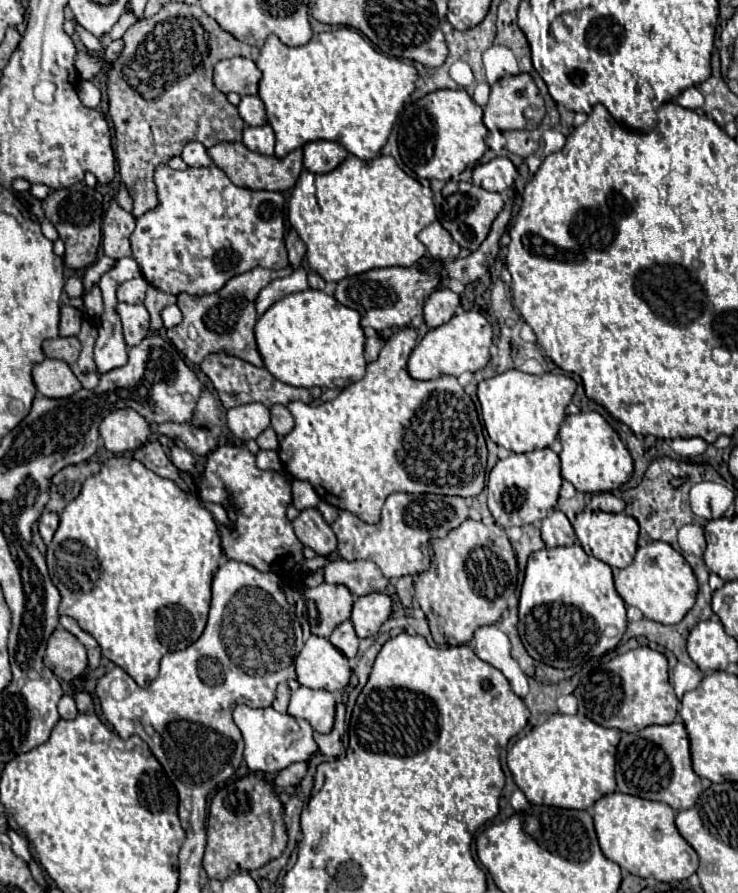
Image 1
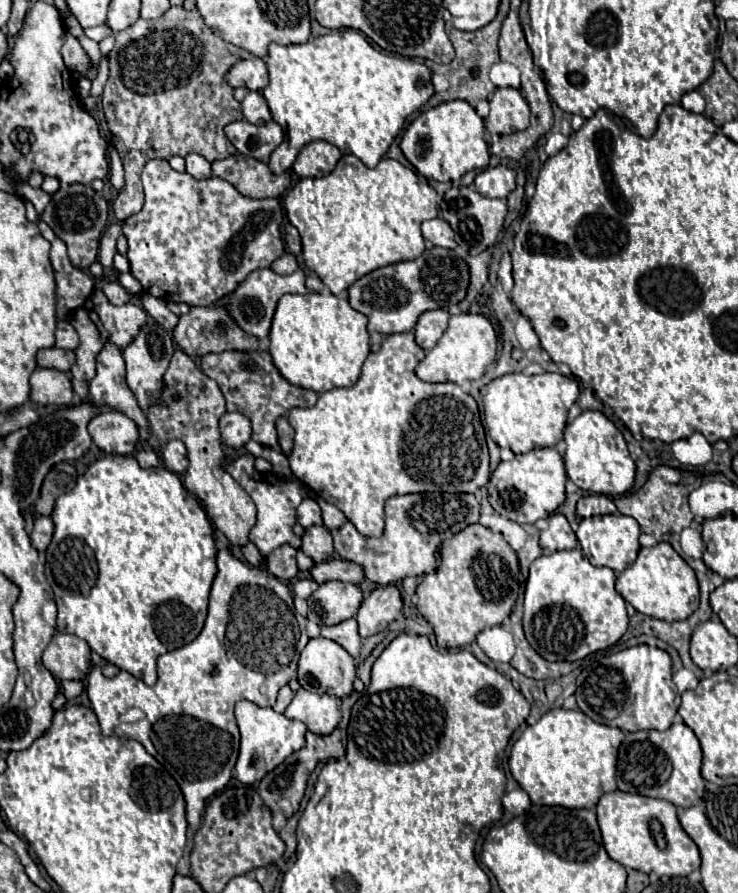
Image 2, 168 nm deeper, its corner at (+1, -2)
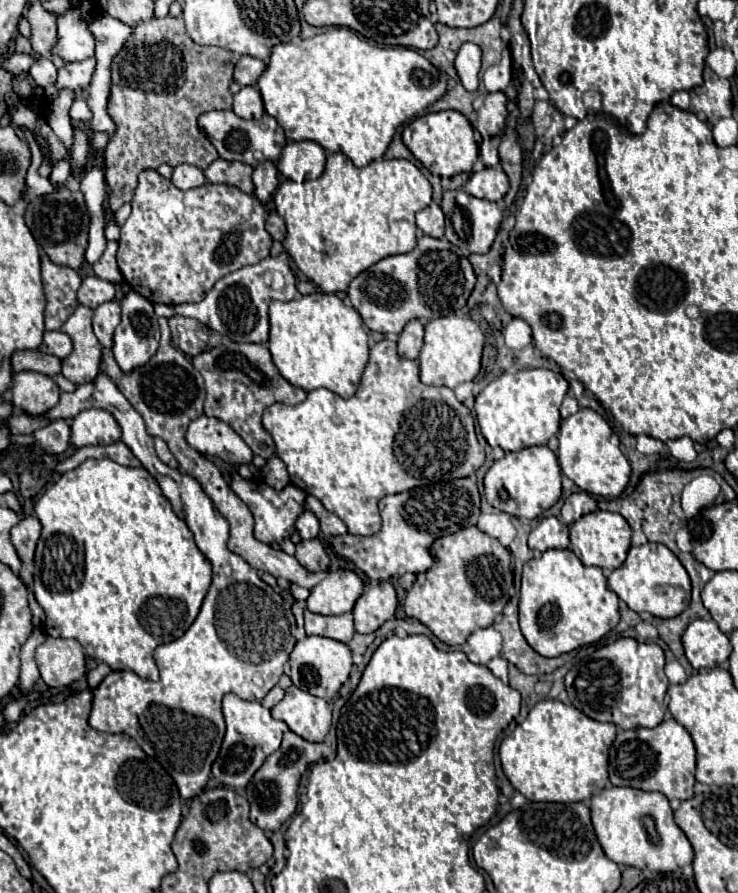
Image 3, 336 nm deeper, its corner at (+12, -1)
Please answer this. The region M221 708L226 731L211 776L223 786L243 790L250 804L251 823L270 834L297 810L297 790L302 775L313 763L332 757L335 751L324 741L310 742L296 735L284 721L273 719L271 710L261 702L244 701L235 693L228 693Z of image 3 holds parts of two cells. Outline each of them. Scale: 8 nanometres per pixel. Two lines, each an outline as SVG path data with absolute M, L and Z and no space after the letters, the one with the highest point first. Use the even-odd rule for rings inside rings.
M235 693L224 695L221 708L225 718L225 736L221 751L212 765L211 776L228 788L242 791L267 757L280 748L284 732L289 730L284 721L272 718L271 710L261 702L244 701Z
M292 730L284 732L280 748L267 757L266 762L243 789L250 804L251 823L269 834L279 829L297 810L297 790L302 775L308 772L313 763L332 757L334 752L324 741L310 742Z

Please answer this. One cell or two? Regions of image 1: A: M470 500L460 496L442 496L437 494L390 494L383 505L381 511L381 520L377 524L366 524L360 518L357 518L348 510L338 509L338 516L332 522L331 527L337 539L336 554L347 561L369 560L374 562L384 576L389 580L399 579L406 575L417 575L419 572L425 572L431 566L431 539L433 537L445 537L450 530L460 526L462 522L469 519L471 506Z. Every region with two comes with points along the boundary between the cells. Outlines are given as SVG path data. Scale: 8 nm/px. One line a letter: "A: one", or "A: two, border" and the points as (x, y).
A: one

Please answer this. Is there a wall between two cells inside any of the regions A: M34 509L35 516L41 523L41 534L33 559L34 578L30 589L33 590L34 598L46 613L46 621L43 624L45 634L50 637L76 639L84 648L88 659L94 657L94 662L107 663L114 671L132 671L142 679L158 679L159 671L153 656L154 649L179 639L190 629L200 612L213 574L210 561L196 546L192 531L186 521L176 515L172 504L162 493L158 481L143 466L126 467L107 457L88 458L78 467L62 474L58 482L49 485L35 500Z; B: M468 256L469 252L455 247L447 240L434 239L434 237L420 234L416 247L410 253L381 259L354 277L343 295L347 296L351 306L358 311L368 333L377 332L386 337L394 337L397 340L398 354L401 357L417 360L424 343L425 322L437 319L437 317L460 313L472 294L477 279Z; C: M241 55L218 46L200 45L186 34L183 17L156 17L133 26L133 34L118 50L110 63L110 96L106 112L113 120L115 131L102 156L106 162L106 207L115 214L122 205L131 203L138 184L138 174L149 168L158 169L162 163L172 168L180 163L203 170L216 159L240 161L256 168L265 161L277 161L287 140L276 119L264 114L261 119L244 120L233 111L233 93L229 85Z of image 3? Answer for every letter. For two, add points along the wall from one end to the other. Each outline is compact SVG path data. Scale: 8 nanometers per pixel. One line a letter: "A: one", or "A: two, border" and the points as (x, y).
A: one
B: two, border (424, 322), (420, 318), (412, 318), (394, 337)
C: two, border (232, 110), (209, 110), (197, 118), (198, 127), (213, 144), (219, 157)

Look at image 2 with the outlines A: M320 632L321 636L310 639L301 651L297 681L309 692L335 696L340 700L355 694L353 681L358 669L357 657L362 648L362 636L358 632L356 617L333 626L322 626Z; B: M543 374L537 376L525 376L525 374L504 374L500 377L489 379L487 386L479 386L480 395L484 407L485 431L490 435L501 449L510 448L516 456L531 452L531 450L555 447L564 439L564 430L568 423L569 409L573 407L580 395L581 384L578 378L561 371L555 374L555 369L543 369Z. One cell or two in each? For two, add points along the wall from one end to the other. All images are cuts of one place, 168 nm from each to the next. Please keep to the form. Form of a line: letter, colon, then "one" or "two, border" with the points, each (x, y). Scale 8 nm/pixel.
A: two, border (321, 637), (333, 639), (356, 658)
B: one

